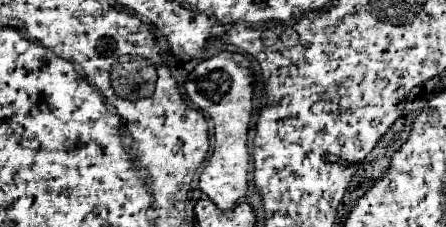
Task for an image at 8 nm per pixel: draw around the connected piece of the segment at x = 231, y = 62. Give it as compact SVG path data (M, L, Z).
M221 52L209 60L197 64L197 68L187 76L185 82L187 96L191 102L203 110L215 124L215 150L201 172L199 186L201 190L221 208L231 210L241 200L247 198L247 132L251 126L251 110L253 110L253 70L249 60L243 54Z

